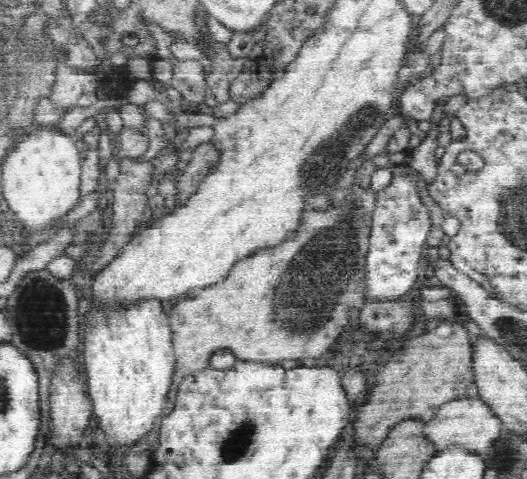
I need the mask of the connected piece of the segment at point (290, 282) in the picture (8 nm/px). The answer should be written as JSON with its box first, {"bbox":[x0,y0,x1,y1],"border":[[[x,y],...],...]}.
{"bbox":[162,100,406,415],"border":[[[397,100],[396,104],[394,105],[396,107],[397,114],[392,117],[389,121],[385,121],[384,125],[378,130],[378,133],[370,140],[370,143],[366,146],[366,149],[364,150],[364,153],[360,155],[356,160],[352,161],[350,163],[350,169],[348,172],[344,173],[342,175],[341,179],[338,181],[337,185],[339,186],[338,189],[335,189],[332,193],[330,194],[331,198],[331,205],[326,211],[320,211],[318,215],[316,215],[316,211],[310,211],[310,225],[306,225],[306,229],[302,229],[302,237],[294,237],[294,241],[286,241],[286,245],[282,245],[282,249],[270,249],[270,253],[254,253],[254,257],[252,255],[248,256],[248,259],[244,261],[238,260],[236,264],[233,265],[233,268],[230,270],[230,273],[224,278],[218,281],[217,284],[212,285],[210,289],[199,289],[198,293],[196,293],[196,297],[190,297],[188,298],[183,298],[180,299],[177,303],[174,304],[174,307],[172,311],[170,311],[169,314],[169,324],[171,325],[171,331],[172,331],[172,342],[173,342],[173,347],[174,347],[174,352],[176,355],[176,363],[175,363],[175,370],[174,370],[174,378],[173,378],[173,383],[170,389],[170,394],[167,397],[167,402],[165,403],[165,408],[162,410],[162,415],[168,415],[172,410],[173,406],[175,405],[175,397],[178,393],[179,386],[183,383],[183,380],[188,376],[191,375],[192,373],[198,372],[199,370],[206,369],[210,367],[210,359],[212,359],[212,356],[217,352],[217,351],[227,351],[230,352],[234,355],[236,355],[236,359],[240,361],[255,361],[255,362],[262,362],[262,363],[272,363],[272,364],[278,364],[278,363],[284,363],[284,359],[306,359],[306,357],[320,357],[322,353],[328,353],[330,351],[330,345],[334,345],[336,343],[336,339],[338,338],[338,335],[342,333],[342,329],[346,327],[346,323],[348,323],[348,319],[353,318],[353,311],[357,309],[358,307],[362,307],[363,305],[363,289],[365,288],[365,285],[363,285],[363,277],[366,274],[366,255],[369,250],[369,237],[371,236],[371,223],[372,223],[372,216],[373,216],[373,211],[376,209],[376,192],[374,192],[370,187],[368,188],[362,188],[360,186],[360,182],[358,182],[358,178],[356,178],[356,171],[358,171],[358,168],[361,166],[361,163],[364,160],[367,160],[368,158],[372,159],[375,155],[380,155],[381,153],[388,153],[389,151],[387,150],[387,145],[389,142],[389,139],[398,131],[400,128],[402,128],[402,125],[404,125],[404,118],[406,118],[406,115],[402,113],[397,106]]]}

